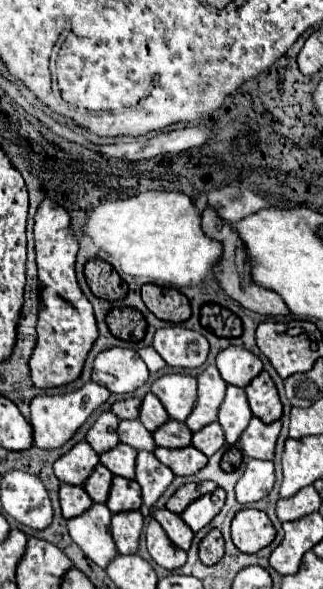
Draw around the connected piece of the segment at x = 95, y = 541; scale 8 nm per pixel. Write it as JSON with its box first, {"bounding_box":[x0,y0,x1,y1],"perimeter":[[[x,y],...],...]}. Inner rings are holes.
{"bounding_box":[68,503,118,567],"perimeter":[[[92,503],[82,515],[68,519],[68,531],[72,541],[84,551],[84,555],[98,567],[106,567],[110,559],[118,555],[114,539],[110,535],[110,509],[102,503]]]}

